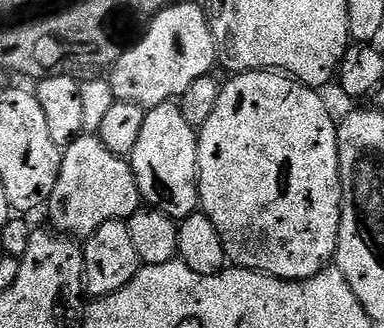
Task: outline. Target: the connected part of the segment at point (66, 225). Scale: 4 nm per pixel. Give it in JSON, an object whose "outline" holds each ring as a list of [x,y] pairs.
{"outline":[[[84,133],[62,148],[63,160],[57,185],[53,185],[51,198],[45,204],[45,212],[51,218],[50,226],[68,237],[86,237],[92,235],[101,225],[114,219],[124,221],[131,218],[134,211],[140,210],[141,196],[131,164],[126,158],[105,149],[103,143],[91,133]]]}

